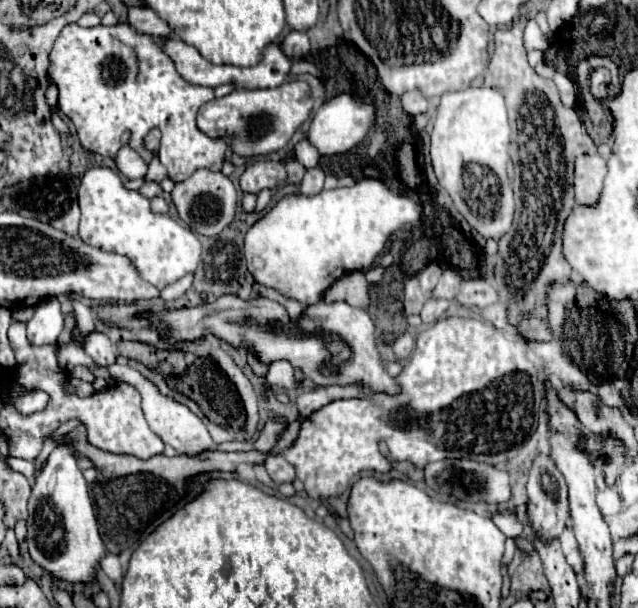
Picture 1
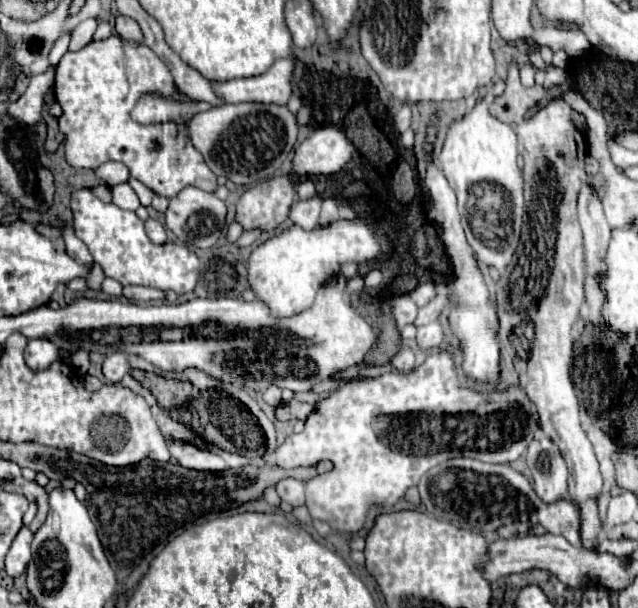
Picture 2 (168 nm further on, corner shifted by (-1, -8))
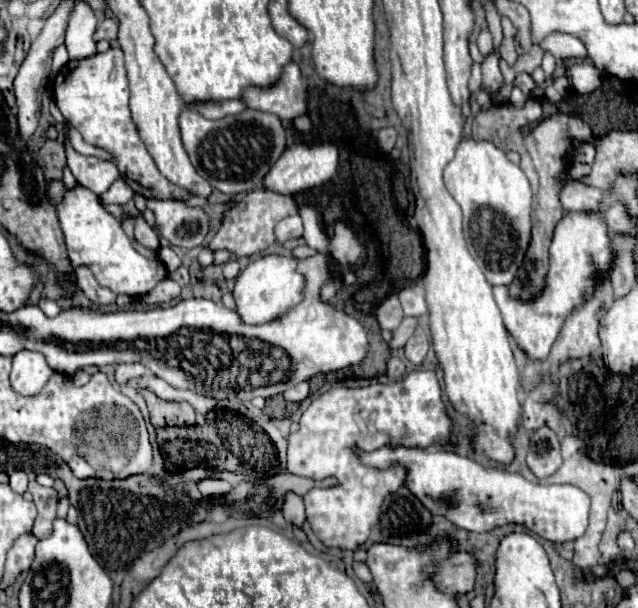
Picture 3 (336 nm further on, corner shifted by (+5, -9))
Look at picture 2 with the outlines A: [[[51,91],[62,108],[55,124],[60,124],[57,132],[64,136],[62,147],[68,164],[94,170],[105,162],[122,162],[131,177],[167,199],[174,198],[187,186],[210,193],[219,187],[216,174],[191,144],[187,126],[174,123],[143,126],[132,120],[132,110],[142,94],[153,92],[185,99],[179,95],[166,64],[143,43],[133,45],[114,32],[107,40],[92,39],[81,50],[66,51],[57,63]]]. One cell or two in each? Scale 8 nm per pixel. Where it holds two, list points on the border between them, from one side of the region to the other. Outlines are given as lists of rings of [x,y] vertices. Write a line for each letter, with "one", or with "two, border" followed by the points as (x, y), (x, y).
A: one

